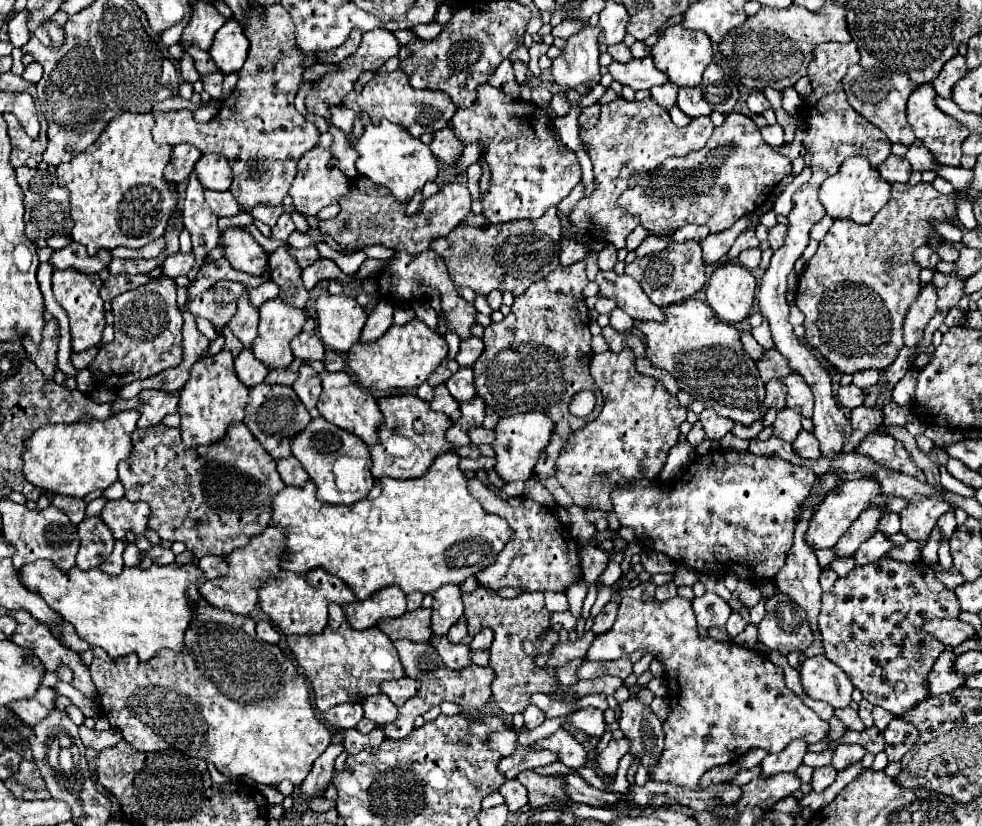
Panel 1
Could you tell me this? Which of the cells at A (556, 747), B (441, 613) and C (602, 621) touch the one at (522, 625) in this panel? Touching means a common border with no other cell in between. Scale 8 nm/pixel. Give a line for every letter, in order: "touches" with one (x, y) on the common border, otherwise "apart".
A: apart
B: touches (463, 605)
C: apart

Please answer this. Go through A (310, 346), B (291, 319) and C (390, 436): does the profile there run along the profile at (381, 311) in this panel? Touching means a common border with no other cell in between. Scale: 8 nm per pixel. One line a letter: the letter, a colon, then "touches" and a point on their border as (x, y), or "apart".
A: apart
B: apart
C: apart

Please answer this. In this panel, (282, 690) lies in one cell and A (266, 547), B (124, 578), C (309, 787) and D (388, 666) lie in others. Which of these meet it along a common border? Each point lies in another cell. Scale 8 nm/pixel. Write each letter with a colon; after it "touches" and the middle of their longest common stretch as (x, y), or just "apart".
A: touches (215, 605)
B: touches (159, 649)
C: touches (314, 762)
D: touches (305, 679)

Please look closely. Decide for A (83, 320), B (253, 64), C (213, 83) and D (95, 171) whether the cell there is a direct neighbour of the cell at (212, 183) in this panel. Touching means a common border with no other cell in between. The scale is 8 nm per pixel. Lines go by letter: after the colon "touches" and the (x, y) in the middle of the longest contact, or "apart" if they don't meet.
A: apart
B: touches (228, 164)
C: apart
D: apart

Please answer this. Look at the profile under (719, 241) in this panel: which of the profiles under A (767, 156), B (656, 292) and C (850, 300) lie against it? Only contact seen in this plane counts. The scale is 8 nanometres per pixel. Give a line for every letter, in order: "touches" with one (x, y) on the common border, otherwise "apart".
A: touches (732, 224)
B: touches (701, 255)
C: apart

